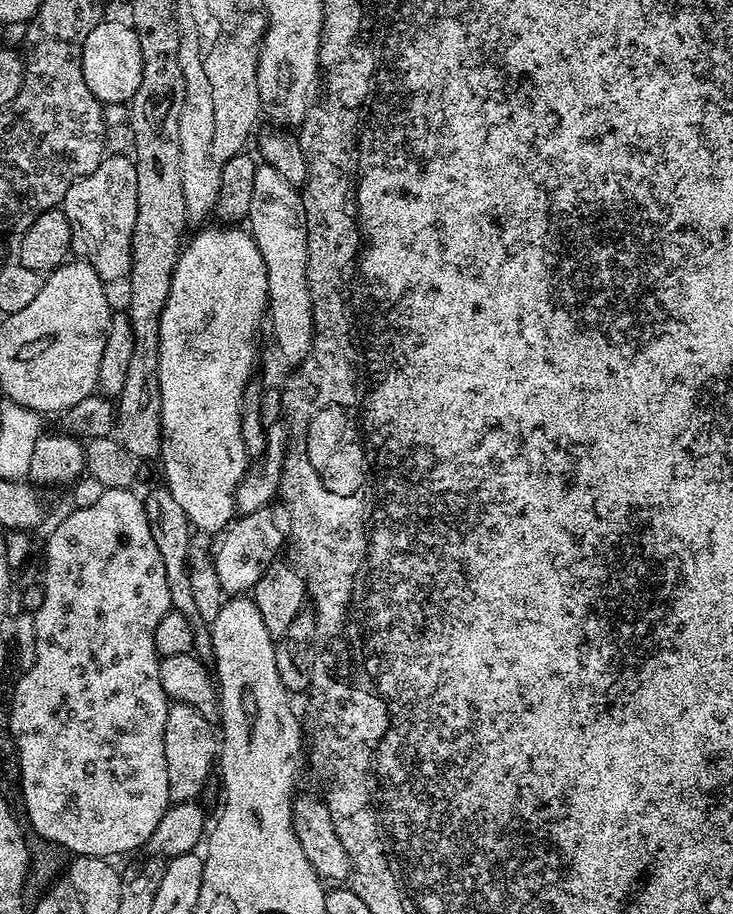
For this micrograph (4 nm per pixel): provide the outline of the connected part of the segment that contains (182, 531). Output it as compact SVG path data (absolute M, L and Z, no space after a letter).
M166 486L152 488L148 496L143 497L146 519L149 522L151 537L157 543L158 552L162 556L162 563L166 568L166 583L170 590L170 602L175 611L182 613L186 622L190 622L191 632L194 634L192 643L193 653L203 660L211 659L213 646L209 621L198 614L198 606L194 606L194 594L190 587L190 563L188 564L188 542L194 535L188 523L182 506L174 499L174 494Z

